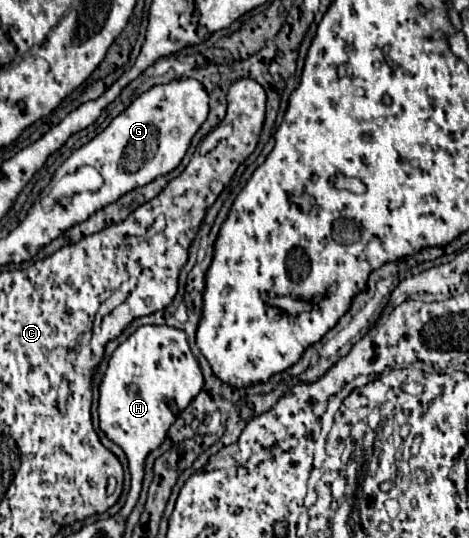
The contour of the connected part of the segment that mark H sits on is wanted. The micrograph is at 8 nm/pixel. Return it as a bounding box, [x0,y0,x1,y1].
[99,326,201,490]

